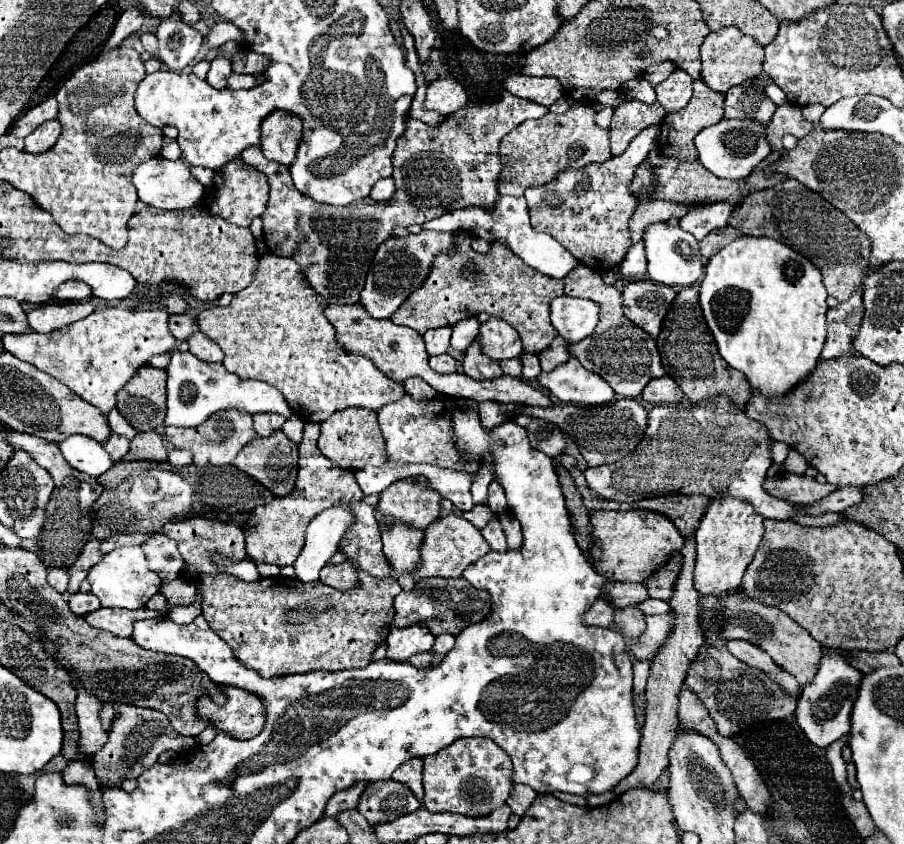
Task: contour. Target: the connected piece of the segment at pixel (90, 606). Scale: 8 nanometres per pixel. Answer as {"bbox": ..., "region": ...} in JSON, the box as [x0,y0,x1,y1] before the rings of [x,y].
{"bbox":[68,592,100,616],"region":[[[76,592],[76,594],[70,594],[70,596],[68,596],[68,606],[70,606],[70,610],[72,610],[74,614],[84,616],[84,614],[88,614],[88,612],[98,610],[98,608],[100,608],[100,600],[98,600],[92,592],[88,592],[88,594]]]}

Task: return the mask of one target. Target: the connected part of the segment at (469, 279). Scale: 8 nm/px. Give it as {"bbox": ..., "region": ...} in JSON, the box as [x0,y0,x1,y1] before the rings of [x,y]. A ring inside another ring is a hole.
{"bbox":[392,236,562,354],"region":[[[454,236],[454,252],[440,252],[434,258],[430,276],[424,280],[422,288],[414,290],[412,296],[402,302],[392,316],[392,322],[424,334],[430,328],[454,326],[458,320],[488,312],[514,326],[522,338],[524,350],[538,354],[542,348],[548,348],[554,336],[558,336],[556,328],[550,324],[548,308],[550,302],[562,294],[562,280],[534,272],[534,268],[526,266],[506,246],[492,244],[486,254],[478,254],[470,248],[470,236]]]}

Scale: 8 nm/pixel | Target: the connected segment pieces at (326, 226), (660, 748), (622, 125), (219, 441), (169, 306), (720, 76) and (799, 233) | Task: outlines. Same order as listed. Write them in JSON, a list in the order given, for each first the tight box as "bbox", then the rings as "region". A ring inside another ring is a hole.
[{"bbox":[242,92,546,304],"region":[[[502,92],[502,98],[492,104],[466,104],[460,112],[444,118],[442,124],[436,128],[426,126],[418,120],[408,120],[406,132],[398,140],[392,164],[394,164],[394,184],[396,192],[390,202],[374,202],[370,198],[362,198],[348,206],[328,206],[320,204],[316,200],[310,200],[308,196],[300,194],[294,188],[294,182],[290,178],[288,166],[282,166],[278,162],[266,160],[262,156],[262,150],[258,146],[246,148],[242,152],[242,160],[260,172],[266,174],[270,184],[270,200],[268,208],[262,214],[264,222],[264,242],[270,252],[292,258],[300,264],[302,272],[306,274],[310,286],[322,294],[330,304],[356,304],[360,302],[360,292],[364,288],[366,272],[370,268],[370,262],[374,258],[374,252],[378,246],[392,236],[392,230],[396,226],[412,226],[412,224],[424,224],[428,220],[434,220],[446,212],[466,208],[466,206],[486,206],[490,208],[496,200],[496,180],[500,174],[500,154],[498,146],[500,140],[514,130],[518,124],[522,124],[528,118],[542,118],[546,114],[546,106],[540,106],[530,100],[522,100],[518,96],[512,96],[510,92]]]},{"bbox":[612,534,704,796],"region":[[[692,534],[686,536],[686,544],[680,554],[682,554],[682,568],[680,568],[678,580],[674,584],[674,594],[668,600],[670,612],[674,614],[674,632],[670,632],[672,638],[666,640],[666,644],[662,644],[658,654],[654,654],[654,660],[650,660],[650,676],[648,676],[648,684],[646,684],[648,706],[646,706],[646,724],[642,726],[640,760],[638,760],[636,770],[630,776],[626,776],[612,790],[614,796],[620,796],[630,788],[652,788],[654,782],[658,780],[658,776],[666,770],[668,748],[670,748],[676,728],[678,728],[678,692],[680,692],[680,686],[684,682],[690,662],[696,658],[698,648],[704,644],[702,630],[698,628],[700,592],[696,592],[696,588],[692,584],[692,572],[694,572],[694,564],[696,564],[696,542],[694,542]]]},{"bbox":[608,100,666,156],"region":[[[624,100],[618,108],[614,108],[612,124],[608,128],[612,154],[620,156],[640,130],[648,128],[650,124],[660,124],[664,114],[666,112],[658,102],[646,104],[640,100]]]},{"bbox":[164,408,256,466],"region":[[[232,408],[226,412],[216,412],[210,416],[210,420],[204,420],[198,428],[178,428],[178,426],[166,426],[164,436],[170,446],[174,448],[186,448],[194,454],[196,466],[224,466],[230,464],[236,454],[252,440],[256,438],[256,432],[252,428],[252,416],[244,412],[234,412]]]},{"bbox":[160,294,188,314],"region":[[[170,294],[170,296],[162,298],[160,304],[162,304],[170,314],[182,314],[182,312],[188,308],[188,304],[186,304],[180,296],[176,296],[176,294]]]},{"bbox":[700,26,764,94],"region":[[[734,26],[722,28],[718,32],[710,32],[700,48],[700,54],[702,54],[702,80],[720,94],[724,94],[728,88],[736,84],[756,78],[762,72],[764,48],[752,36],[746,36]]]},{"bbox":[728,180,870,302],"region":[[[784,180],[774,188],[746,196],[730,214],[728,226],[746,236],[774,238],[820,268],[828,294],[844,302],[854,292],[864,292],[864,278],[870,268],[870,240],[860,228],[840,210],[822,200],[820,194],[798,184],[798,180]]]}]

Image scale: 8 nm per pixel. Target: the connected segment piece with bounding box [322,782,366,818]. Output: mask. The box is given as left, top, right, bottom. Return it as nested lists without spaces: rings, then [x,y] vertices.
[[[358,782],[358,784],[354,784],[352,788],[346,788],[346,790],[336,792],[336,794],[328,800],[328,806],[326,806],[322,818],[330,818],[330,816],[334,816],[334,814],[338,814],[338,812],[342,812],[342,810],[356,808],[358,798],[360,798],[364,786],[366,786],[366,782]]]

